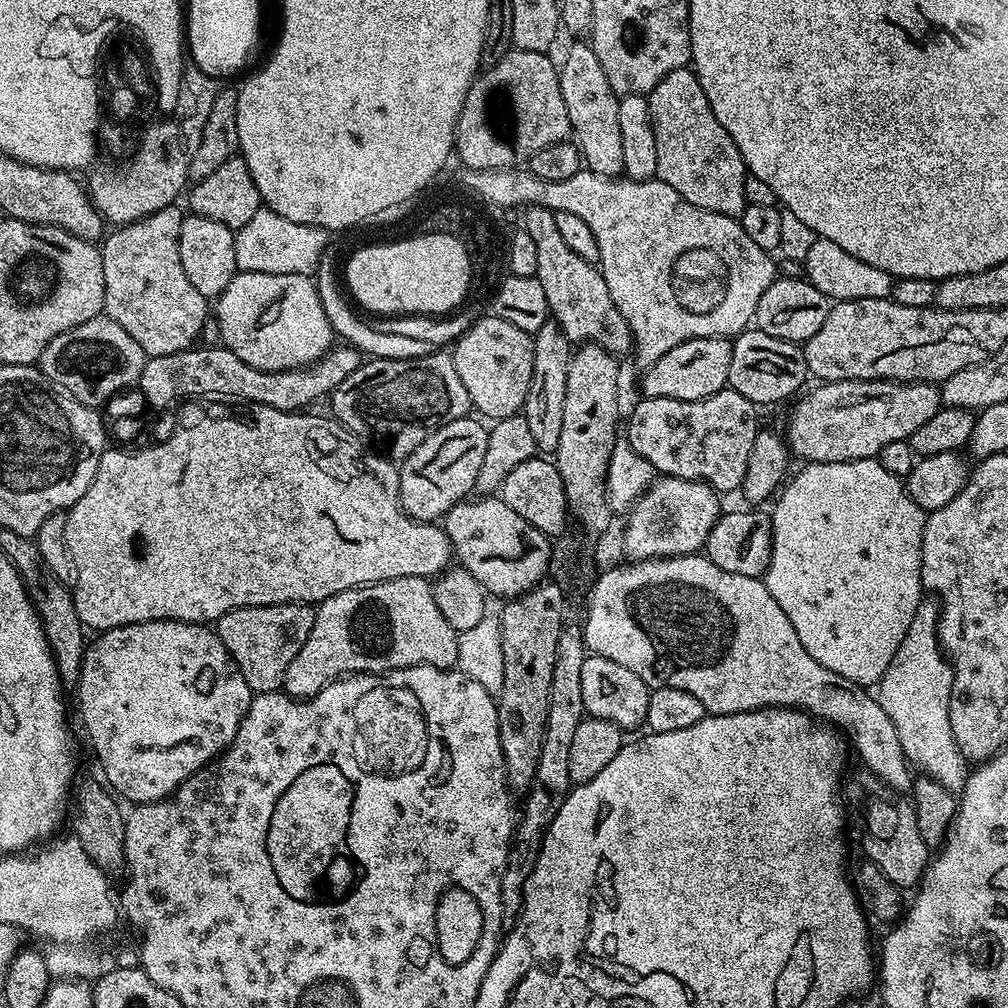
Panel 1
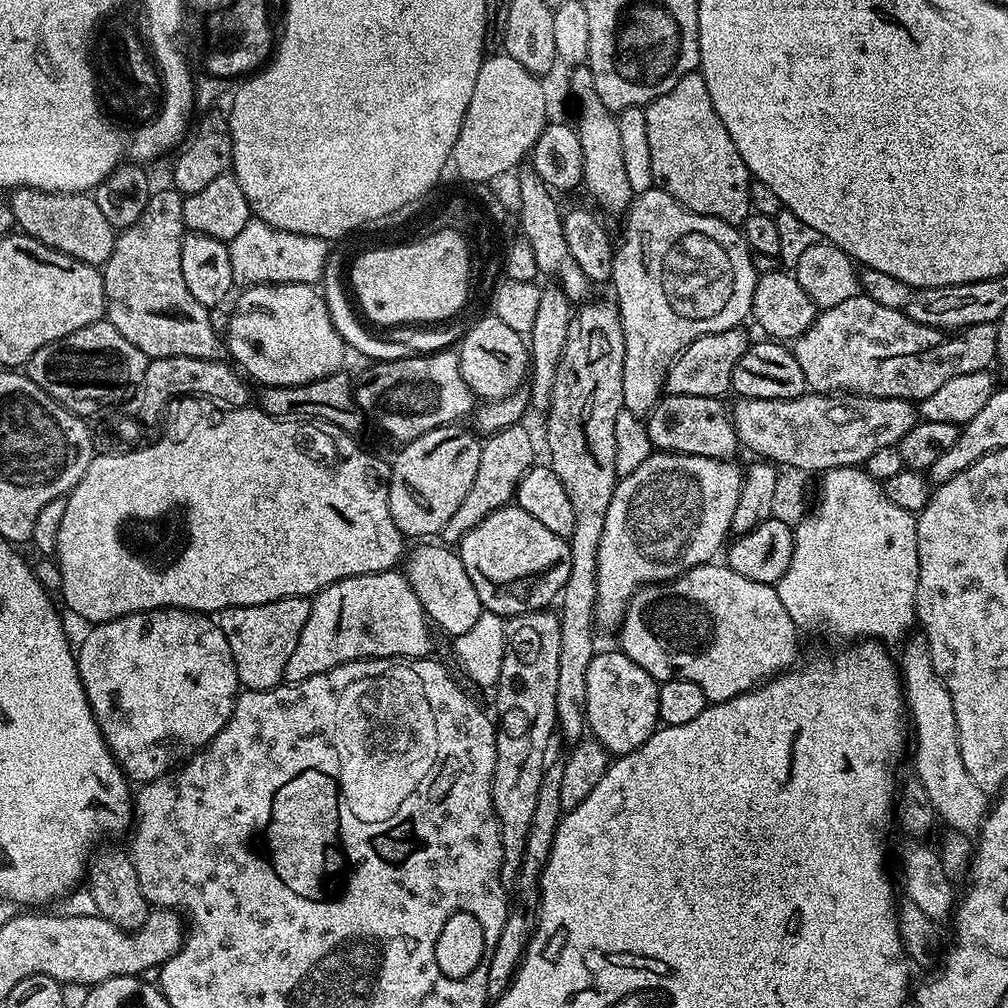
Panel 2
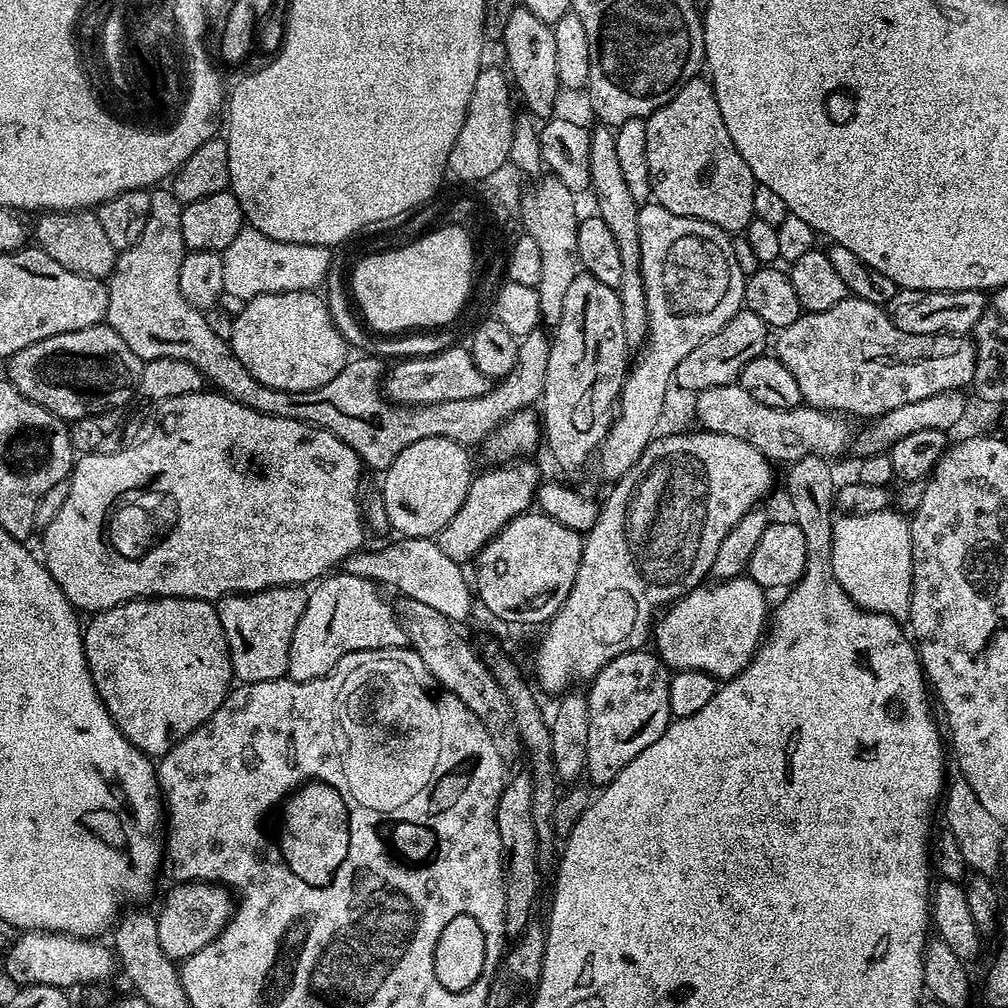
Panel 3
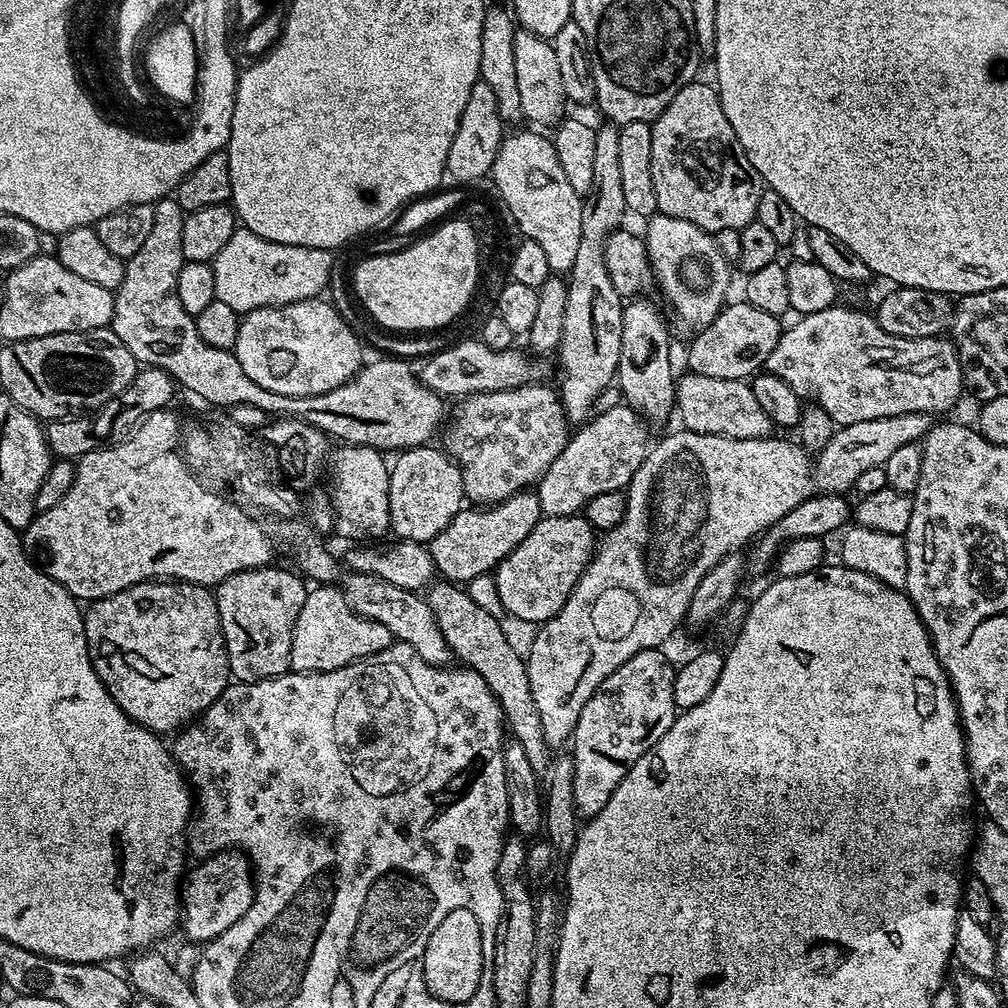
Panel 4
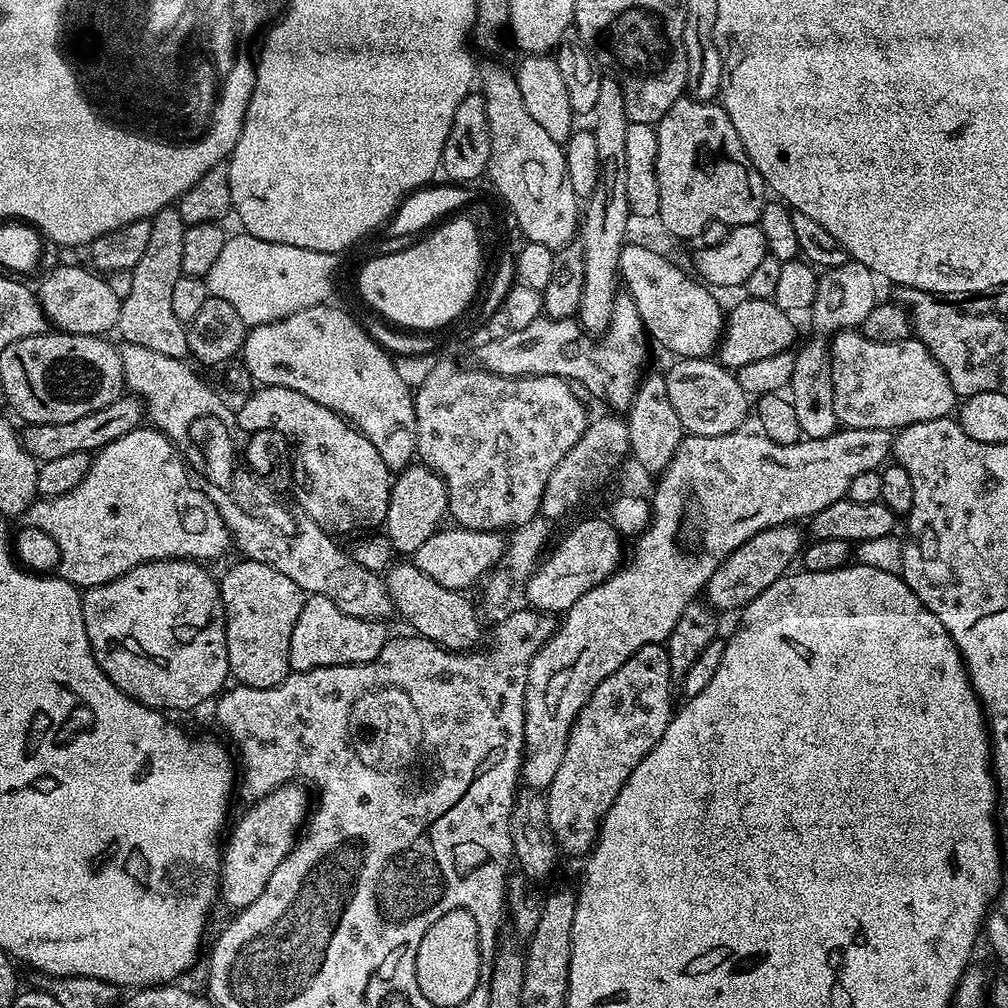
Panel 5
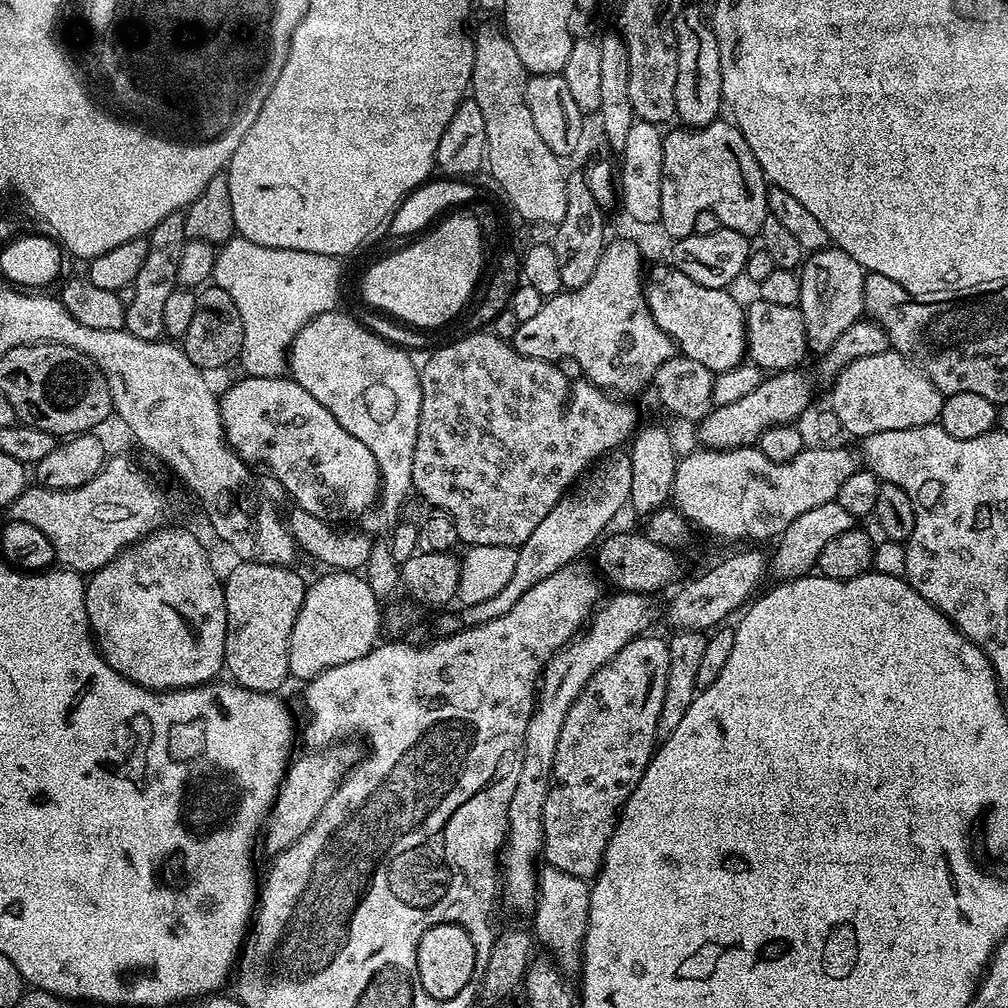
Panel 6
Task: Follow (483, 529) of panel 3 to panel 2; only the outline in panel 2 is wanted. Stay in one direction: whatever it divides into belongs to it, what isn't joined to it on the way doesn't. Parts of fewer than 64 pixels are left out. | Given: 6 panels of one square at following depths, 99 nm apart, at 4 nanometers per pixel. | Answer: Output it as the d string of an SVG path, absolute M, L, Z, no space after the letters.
M523 423L506 426L506 430L491 433L481 443L480 457L468 480L466 494L458 501L454 514L450 514L450 522L446 522L442 529L445 545L459 545L460 539L474 530L474 526L481 524L487 516L494 514L494 510L513 503L520 480L530 471L536 460L536 444L524 427Z

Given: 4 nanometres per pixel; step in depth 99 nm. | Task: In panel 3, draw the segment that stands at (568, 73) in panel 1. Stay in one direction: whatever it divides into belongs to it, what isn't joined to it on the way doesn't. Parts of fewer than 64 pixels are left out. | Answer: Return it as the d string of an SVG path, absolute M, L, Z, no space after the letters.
M596 126L591 129L590 138L590 178L592 179L591 195L596 195L595 211L610 226L614 242L618 245L618 256L622 262L622 274L618 291L622 302L622 330L626 333L629 349L636 350L648 338L648 315L646 314L646 292L642 278L642 242L638 230L638 214L641 205L630 194L626 186L622 169L618 163L618 153L614 147L615 131L608 126Z

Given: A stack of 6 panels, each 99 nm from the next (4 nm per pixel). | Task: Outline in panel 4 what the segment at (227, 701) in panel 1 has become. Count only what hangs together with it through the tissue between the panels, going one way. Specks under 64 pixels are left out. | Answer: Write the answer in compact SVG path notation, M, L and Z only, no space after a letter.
M147 580L145 584L135 584L118 594L91 601L83 614L88 653L98 678L129 720L143 728L157 734L175 733L206 711L230 683L226 642L211 587Z

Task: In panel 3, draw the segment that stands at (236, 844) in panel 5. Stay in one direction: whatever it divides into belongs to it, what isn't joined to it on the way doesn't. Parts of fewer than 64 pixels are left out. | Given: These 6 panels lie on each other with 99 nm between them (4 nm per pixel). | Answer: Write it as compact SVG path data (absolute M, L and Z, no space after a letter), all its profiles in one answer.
M196 878L193 884L176 882L171 886L160 912L155 913L158 926L160 948L171 960L183 962L189 960L202 946L210 943L231 920L234 911L234 896L225 885L219 882L203 884Z

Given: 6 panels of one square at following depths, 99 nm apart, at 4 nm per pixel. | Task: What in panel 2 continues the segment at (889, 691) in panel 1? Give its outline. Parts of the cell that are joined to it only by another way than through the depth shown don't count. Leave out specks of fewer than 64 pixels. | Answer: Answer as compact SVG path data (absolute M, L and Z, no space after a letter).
M912 634L903 641L900 656L898 655L898 671L900 682L904 686L904 706L910 713L910 736L916 739L916 753L912 760L916 763L915 779L920 781L926 790L930 802L934 806L937 817L948 823L947 827L955 832L976 834L980 831L980 825L990 808L990 800L984 791L966 774L966 765L962 763L962 750L958 742L958 726L954 718L954 702L950 702L950 690L938 678L934 670L934 662L930 662L930 646L923 634Z

